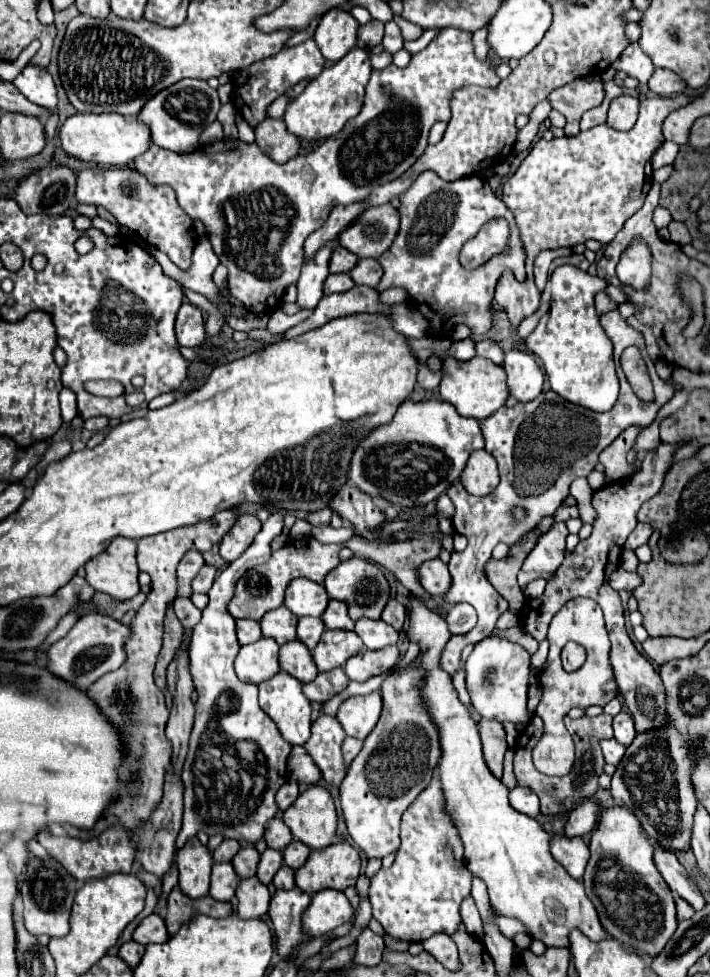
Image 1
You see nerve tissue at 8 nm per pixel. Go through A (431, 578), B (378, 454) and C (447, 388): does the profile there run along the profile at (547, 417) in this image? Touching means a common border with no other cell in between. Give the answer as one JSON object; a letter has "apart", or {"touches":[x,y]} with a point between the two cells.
{"A":{"touches":[450,581]},"B":{"touches":[482,434]},"C":{"touches":[492,413]}}

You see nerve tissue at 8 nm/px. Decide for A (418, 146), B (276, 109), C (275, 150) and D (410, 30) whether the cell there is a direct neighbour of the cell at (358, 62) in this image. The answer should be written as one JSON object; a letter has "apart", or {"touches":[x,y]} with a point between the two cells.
{"A":{"touches":[354,115]},"B":{"touches":[285,108]},"C":{"touches":[290,131]},"D":"apart"}

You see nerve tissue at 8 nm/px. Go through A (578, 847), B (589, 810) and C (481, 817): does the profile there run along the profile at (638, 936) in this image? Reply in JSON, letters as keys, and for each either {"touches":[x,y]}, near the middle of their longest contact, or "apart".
{"A":{"touches":[587,862]},"B":{"touches":[596,820]},"C":{"touches":[595,909]}}

